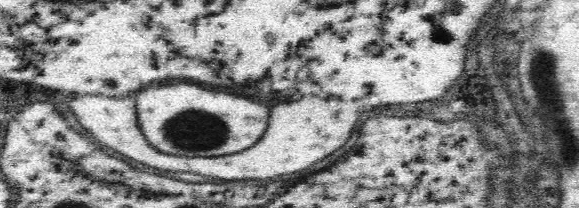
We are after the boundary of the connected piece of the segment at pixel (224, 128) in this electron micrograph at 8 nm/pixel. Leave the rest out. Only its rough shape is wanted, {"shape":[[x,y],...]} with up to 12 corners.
{"shape":[[191,84],[135,98],[151,147],[169,156],[251,148],[269,108]]}

